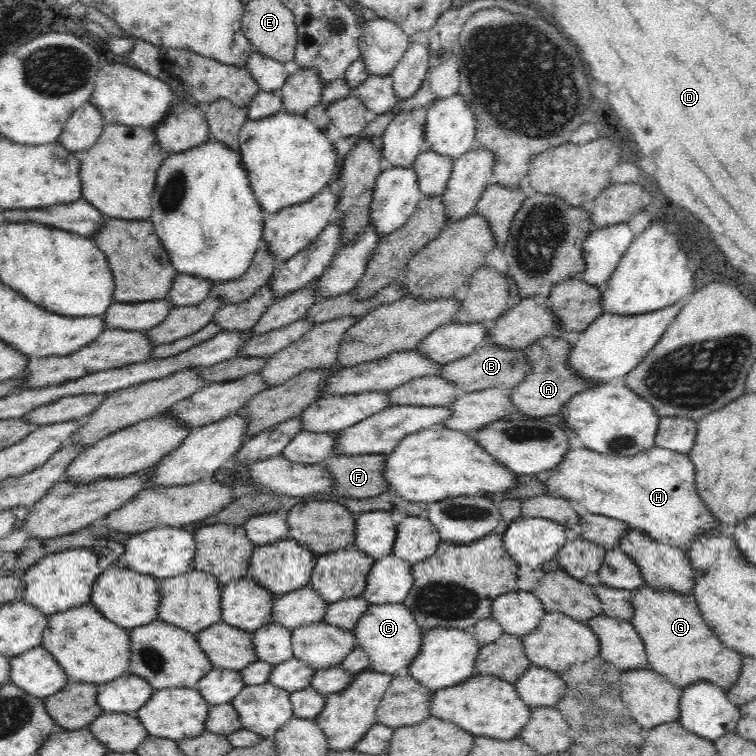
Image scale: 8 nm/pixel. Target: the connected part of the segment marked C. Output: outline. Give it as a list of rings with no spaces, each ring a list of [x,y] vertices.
[[[394,603],[391,605],[369,604],[352,631],[355,634],[358,646],[368,655],[370,668],[390,674],[392,677],[394,672],[398,672],[400,668],[409,668],[412,659],[420,652],[423,637],[423,630],[419,628],[419,624],[415,621],[413,614],[403,603]]]

